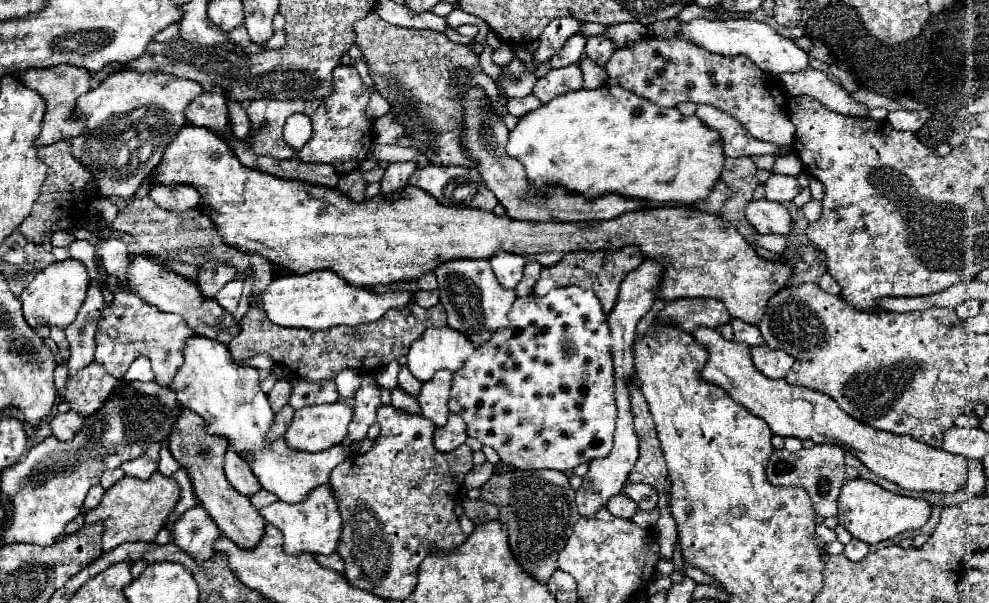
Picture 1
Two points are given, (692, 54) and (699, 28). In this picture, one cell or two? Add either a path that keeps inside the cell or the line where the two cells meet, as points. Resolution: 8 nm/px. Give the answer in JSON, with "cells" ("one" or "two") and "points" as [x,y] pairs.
{"cells":"two","points":[[648,35],[666,39],[672,37],[689,39],[705,50],[717,53],[718,55],[745,55],[764,73],[769,75]]}

